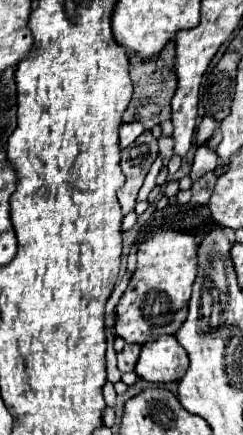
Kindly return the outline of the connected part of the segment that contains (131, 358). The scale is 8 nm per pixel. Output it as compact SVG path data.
M128 343L128 345L118 353L118 369L120 369L122 373L134 371L136 361L138 361L138 355L140 355L140 349L142 349L140 345Z

